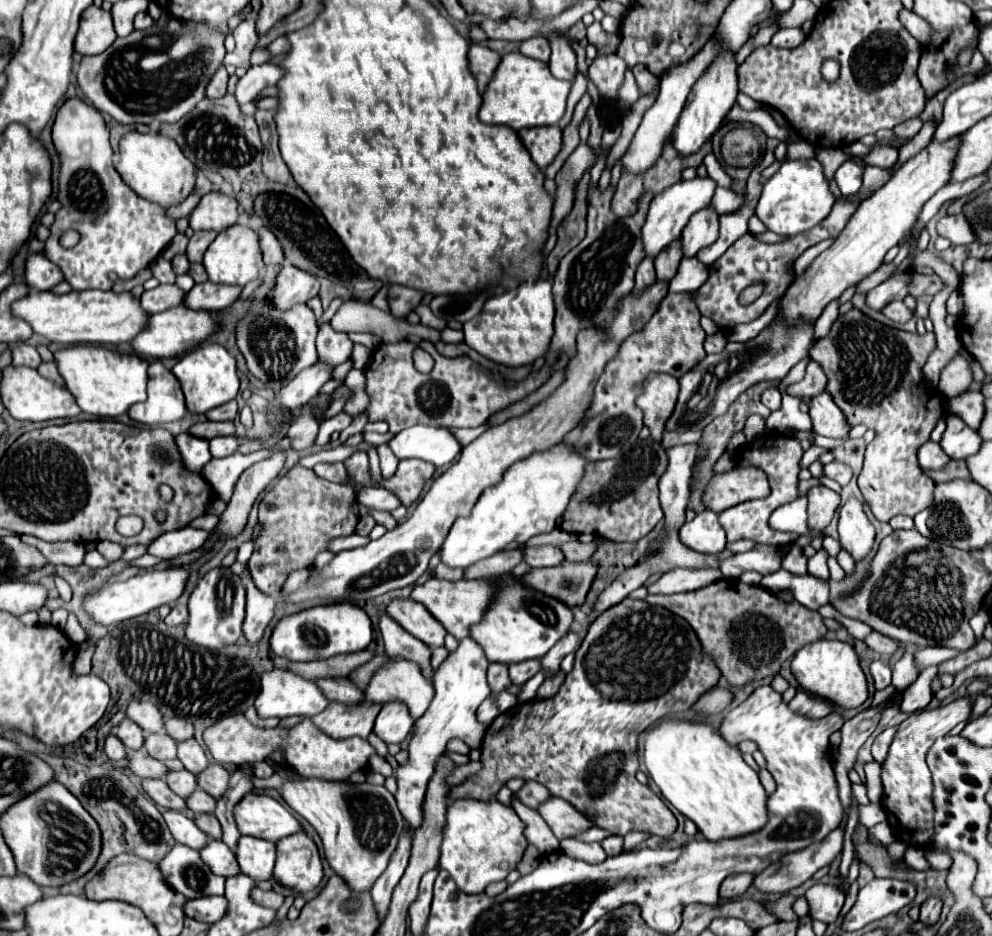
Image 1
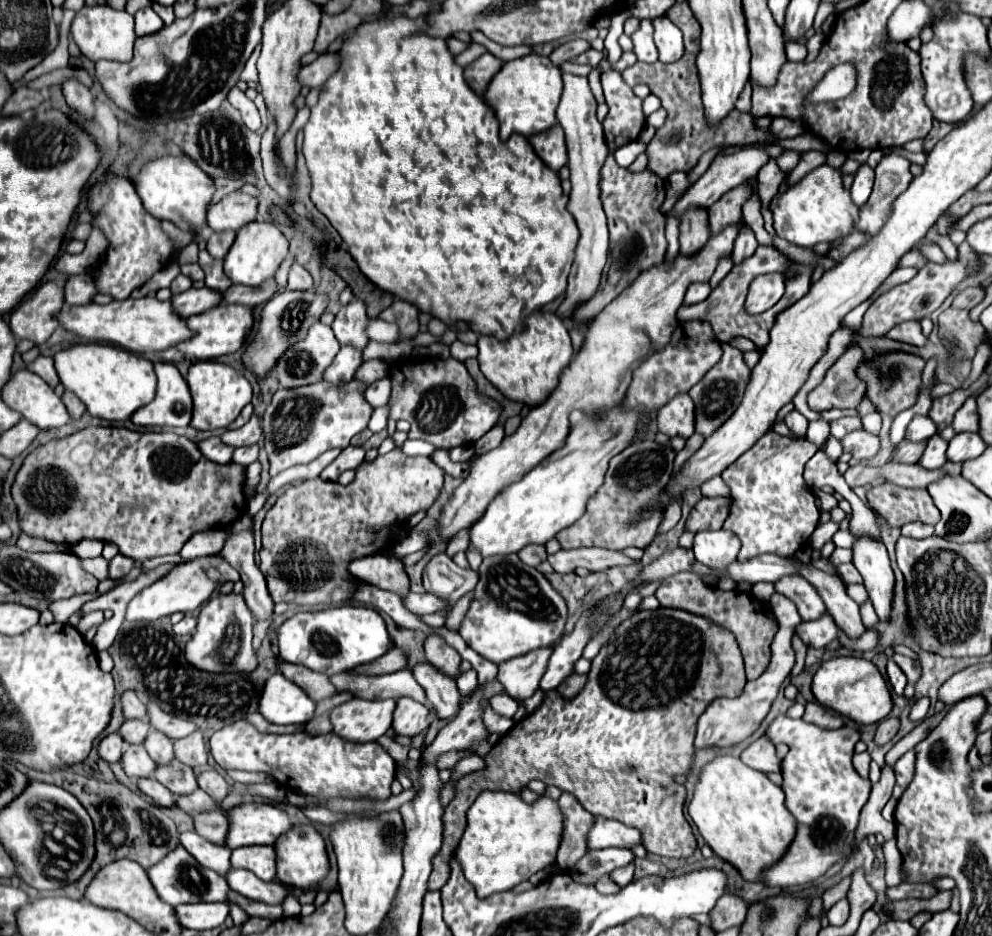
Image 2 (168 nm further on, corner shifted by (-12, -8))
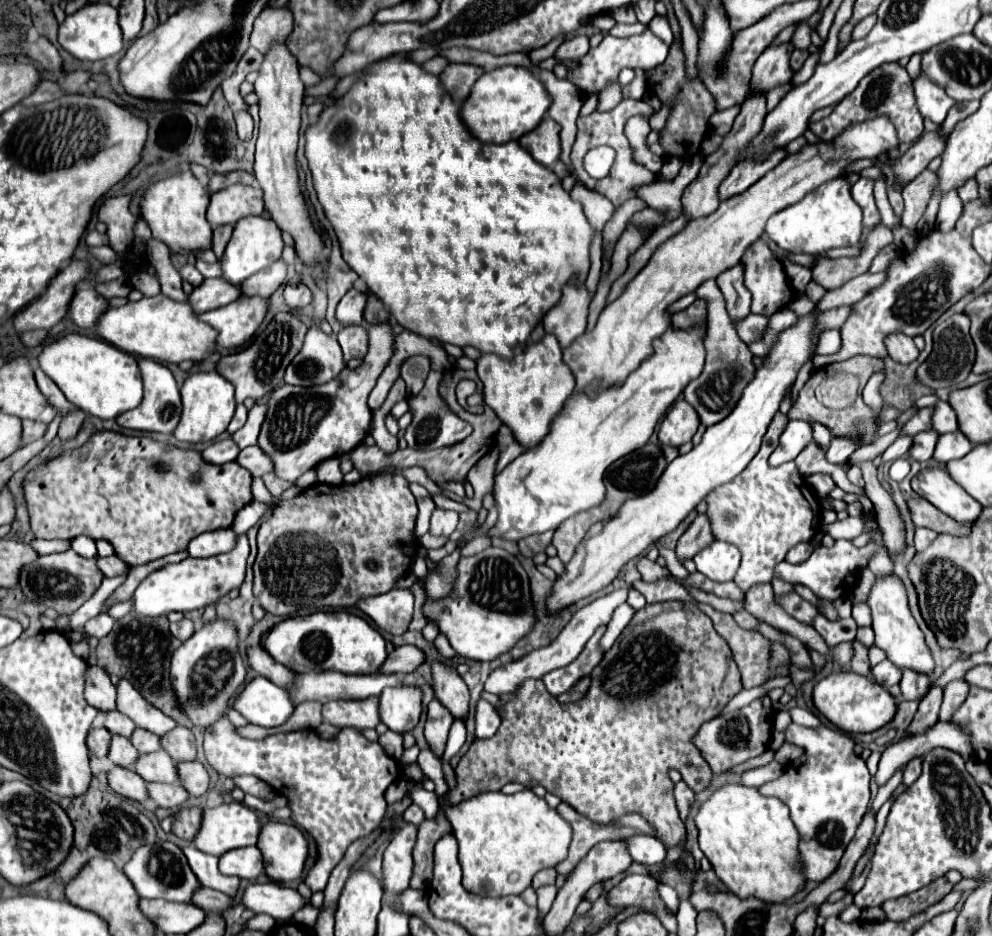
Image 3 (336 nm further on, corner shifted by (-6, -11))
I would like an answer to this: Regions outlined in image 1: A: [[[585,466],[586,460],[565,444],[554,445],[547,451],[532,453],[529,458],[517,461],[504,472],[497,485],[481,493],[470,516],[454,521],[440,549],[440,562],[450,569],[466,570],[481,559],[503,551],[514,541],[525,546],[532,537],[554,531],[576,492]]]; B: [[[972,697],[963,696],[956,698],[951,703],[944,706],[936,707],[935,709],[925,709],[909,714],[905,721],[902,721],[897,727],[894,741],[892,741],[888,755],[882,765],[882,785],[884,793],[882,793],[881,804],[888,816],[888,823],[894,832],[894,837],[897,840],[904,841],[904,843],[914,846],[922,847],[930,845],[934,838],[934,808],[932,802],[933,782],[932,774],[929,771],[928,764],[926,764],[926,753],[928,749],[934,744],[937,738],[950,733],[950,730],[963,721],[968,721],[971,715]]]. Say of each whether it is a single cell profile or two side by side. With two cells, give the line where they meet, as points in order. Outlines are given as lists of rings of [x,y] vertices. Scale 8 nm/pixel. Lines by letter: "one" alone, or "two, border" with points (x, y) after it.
A: one
B: one

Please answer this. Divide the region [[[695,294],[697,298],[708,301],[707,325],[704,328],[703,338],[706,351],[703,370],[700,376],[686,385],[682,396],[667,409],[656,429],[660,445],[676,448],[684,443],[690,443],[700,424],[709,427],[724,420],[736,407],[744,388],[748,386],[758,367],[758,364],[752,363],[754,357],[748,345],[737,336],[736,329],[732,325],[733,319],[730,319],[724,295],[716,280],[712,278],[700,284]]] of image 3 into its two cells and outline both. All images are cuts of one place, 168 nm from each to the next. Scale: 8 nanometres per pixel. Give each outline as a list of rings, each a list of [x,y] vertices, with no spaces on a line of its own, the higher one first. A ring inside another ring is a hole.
[[[712,278],[700,284],[695,294],[697,298],[708,301],[707,325],[704,328],[703,338],[706,357],[700,376],[686,385],[682,397],[696,410],[701,424],[709,427],[724,420],[734,410],[738,400],[742,397],[744,388],[754,377],[758,364],[752,363],[754,357],[751,350],[737,336],[736,329],[732,325],[733,319],[730,319],[724,295],[716,280]]]
[[[681,396],[672,403],[658,423],[656,430],[659,444],[678,448],[684,443],[690,443],[700,424],[696,410]]]

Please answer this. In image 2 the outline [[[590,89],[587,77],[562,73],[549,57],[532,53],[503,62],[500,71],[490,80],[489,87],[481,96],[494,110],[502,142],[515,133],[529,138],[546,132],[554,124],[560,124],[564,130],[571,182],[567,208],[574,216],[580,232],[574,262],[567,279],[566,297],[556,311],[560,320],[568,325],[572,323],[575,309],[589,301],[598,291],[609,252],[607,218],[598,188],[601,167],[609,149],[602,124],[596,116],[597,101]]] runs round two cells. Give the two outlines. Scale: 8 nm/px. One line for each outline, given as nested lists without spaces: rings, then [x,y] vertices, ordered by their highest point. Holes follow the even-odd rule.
[[[534,53],[503,62],[500,71],[490,80],[489,87],[481,96],[494,110],[502,142],[515,133],[529,138],[558,124],[556,108],[563,93],[562,75],[549,57]]]
[[[563,73],[563,93],[556,108],[556,120],[562,126],[567,145],[570,170],[568,211],[574,216],[576,226],[580,232],[580,239],[575,250],[574,262],[567,279],[565,296],[556,315],[568,325],[572,323],[574,311],[583,302],[589,301],[599,289],[599,282],[603,269],[606,266],[609,252],[609,231],[607,218],[600,200],[599,176],[601,167],[609,154],[608,146],[603,133],[602,124],[597,119],[597,101],[590,90],[587,77]]]

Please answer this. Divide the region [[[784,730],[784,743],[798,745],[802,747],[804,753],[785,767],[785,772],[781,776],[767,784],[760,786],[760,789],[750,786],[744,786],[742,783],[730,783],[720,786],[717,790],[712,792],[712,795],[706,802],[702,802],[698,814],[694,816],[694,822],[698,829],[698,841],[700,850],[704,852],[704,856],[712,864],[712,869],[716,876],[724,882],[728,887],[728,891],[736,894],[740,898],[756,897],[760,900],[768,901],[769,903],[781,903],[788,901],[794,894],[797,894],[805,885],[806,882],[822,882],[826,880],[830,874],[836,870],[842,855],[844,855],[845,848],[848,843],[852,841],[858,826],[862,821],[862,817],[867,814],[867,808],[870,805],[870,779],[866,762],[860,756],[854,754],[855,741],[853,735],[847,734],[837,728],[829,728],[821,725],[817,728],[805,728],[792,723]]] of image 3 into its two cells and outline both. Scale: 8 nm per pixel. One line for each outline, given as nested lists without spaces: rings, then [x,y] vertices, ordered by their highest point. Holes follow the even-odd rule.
[[[792,723],[784,730],[784,743],[802,747],[804,753],[785,767],[781,776],[760,786],[764,796],[778,798],[789,809],[789,815],[799,834],[799,865],[801,875],[807,882],[822,882],[836,870],[845,848],[852,841],[862,817],[867,814],[870,805],[870,779],[866,762],[854,754],[855,741],[853,735],[837,728],[821,725],[817,728],[805,728]]]
[[[742,783],[720,786],[712,792],[706,802],[702,802],[698,814],[694,816],[698,829],[700,850],[712,864],[716,876],[728,887],[728,891],[740,898],[756,897],[769,903],[788,901],[807,882],[801,875],[799,865],[799,834],[789,815],[789,809],[778,798],[764,796],[755,787]]]

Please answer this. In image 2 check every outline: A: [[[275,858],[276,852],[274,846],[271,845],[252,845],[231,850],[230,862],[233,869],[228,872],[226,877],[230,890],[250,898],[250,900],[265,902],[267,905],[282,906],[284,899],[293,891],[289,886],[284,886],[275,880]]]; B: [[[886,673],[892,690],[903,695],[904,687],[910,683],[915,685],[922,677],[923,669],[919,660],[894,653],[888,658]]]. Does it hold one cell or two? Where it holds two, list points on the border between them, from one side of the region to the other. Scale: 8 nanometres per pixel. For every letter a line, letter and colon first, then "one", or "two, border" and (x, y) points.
A: two, border (233, 868), (246, 868), (263, 880), (274, 880)
B: two, border (890, 658), (901, 670), (907, 682)

